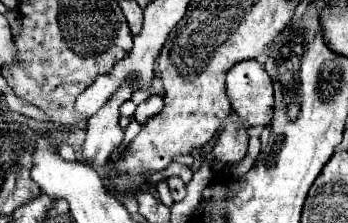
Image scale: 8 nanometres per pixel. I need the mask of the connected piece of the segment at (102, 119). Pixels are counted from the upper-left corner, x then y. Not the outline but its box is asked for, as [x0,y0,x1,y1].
[82,86,134,166]

